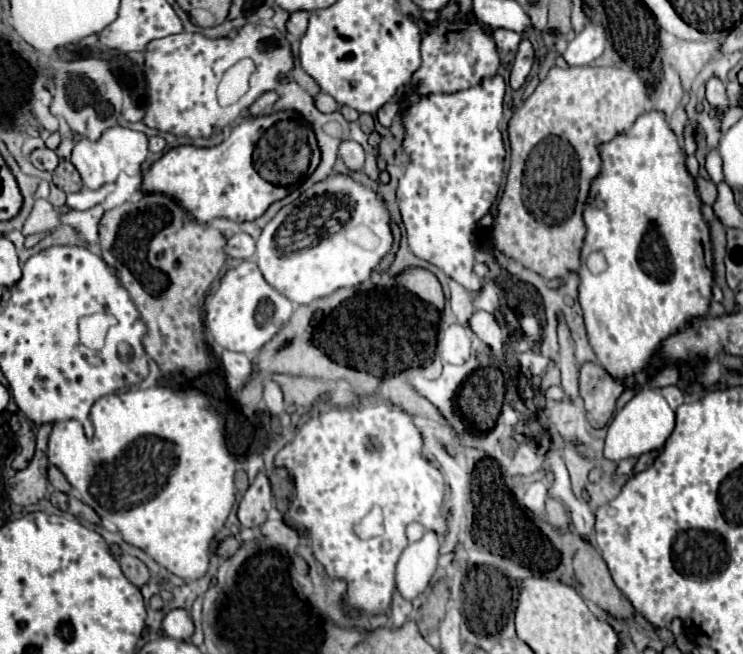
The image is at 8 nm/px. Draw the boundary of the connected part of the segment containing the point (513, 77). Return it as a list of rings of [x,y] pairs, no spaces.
[[[522,40],[520,48],[516,52],[514,64],[512,64],[512,74],[510,74],[510,86],[512,86],[512,90],[518,90],[524,84],[524,80],[526,80],[530,68],[532,68],[532,62],[534,62],[532,44],[528,40]]]

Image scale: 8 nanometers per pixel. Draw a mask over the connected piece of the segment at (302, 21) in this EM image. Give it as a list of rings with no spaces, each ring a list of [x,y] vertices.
[[[294,12],[294,14],[290,14],[290,18],[286,22],[286,30],[294,38],[300,38],[306,32],[306,26],[308,26],[308,12]]]

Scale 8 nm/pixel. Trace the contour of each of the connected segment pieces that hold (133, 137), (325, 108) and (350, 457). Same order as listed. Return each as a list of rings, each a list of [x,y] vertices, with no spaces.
[[[124,126],[108,128],[102,134],[102,138],[96,142],[82,138],[76,142],[74,152],[72,152],[72,164],[80,172],[84,186],[90,190],[98,190],[108,182],[116,182],[118,174],[122,172],[128,176],[140,174],[140,168],[146,158],[148,158],[148,136],[142,132],[134,132],[130,128],[124,128]]]
[[[318,94],[316,96],[316,106],[318,106],[320,112],[338,112],[340,110],[336,100],[332,96],[328,96],[328,94]]]
[[[364,398],[362,404],[348,408],[328,406],[312,414],[294,440],[278,452],[274,462],[276,466],[288,468],[294,478],[296,492],[288,508],[288,518],[308,528],[314,556],[326,568],[326,574],[348,582],[346,612],[386,612],[396,588],[396,564],[408,546],[408,524],[418,522],[440,534],[446,532],[446,520],[442,516],[446,482],[442,472],[422,456],[422,434],[412,422],[412,416],[396,408],[392,402],[378,398]]]

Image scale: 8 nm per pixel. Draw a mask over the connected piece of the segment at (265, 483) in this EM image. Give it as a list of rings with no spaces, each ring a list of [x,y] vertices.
[[[262,470],[246,494],[242,496],[242,502],[238,506],[238,520],[244,528],[256,528],[266,522],[268,510],[270,510],[270,500],[272,500],[272,490],[270,490],[270,480],[266,472]]]

